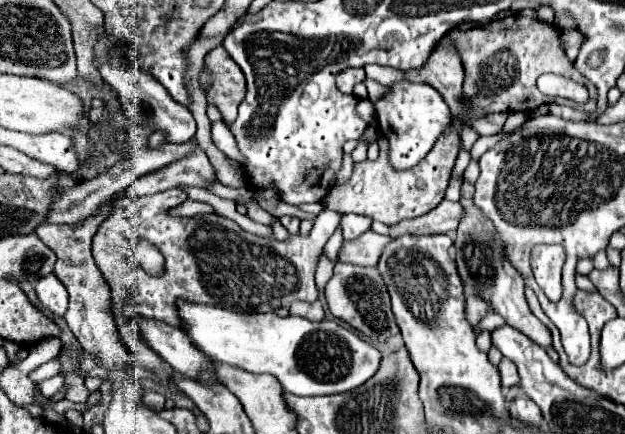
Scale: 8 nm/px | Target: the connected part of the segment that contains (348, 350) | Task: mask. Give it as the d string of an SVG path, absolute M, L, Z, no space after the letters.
M183 303L179 307L181 329L191 339L191 343L207 355L211 361L223 361L235 367L243 367L251 373L271 373L279 379L285 391L293 395L335 395L351 391L363 385L379 369L381 353L355 335L351 329L339 325L337 321L307 321L303 317L279 317L277 313L237 313L223 307Z

